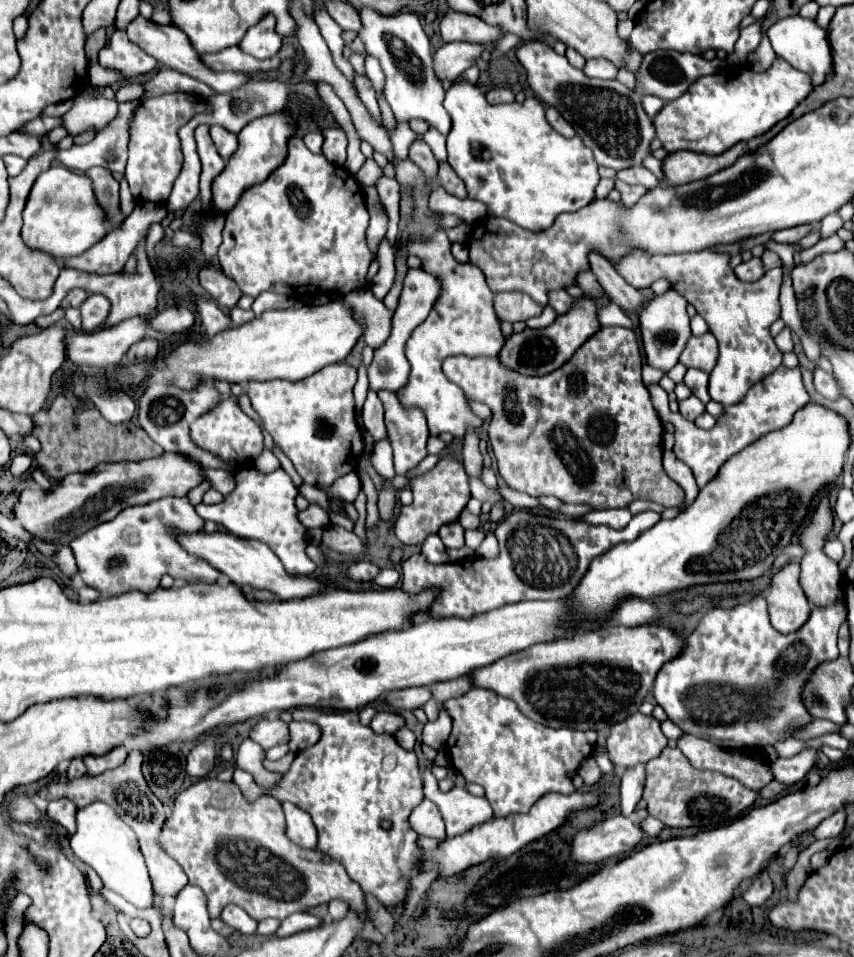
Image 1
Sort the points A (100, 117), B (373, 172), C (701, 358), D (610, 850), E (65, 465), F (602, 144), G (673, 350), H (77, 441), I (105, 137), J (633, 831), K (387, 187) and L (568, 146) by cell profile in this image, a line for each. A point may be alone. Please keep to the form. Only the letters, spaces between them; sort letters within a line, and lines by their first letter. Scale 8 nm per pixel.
A
B
C
D J
E H
F
G
I
K
L

